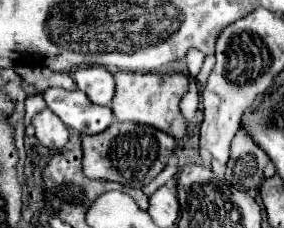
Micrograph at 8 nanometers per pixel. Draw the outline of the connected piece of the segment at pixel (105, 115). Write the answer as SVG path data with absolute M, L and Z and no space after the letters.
M45 89L43 99L47 107L67 125L83 135L95 135L107 129L113 123L113 111L109 107L95 105L89 101L83 91L65 91L65 89Z

